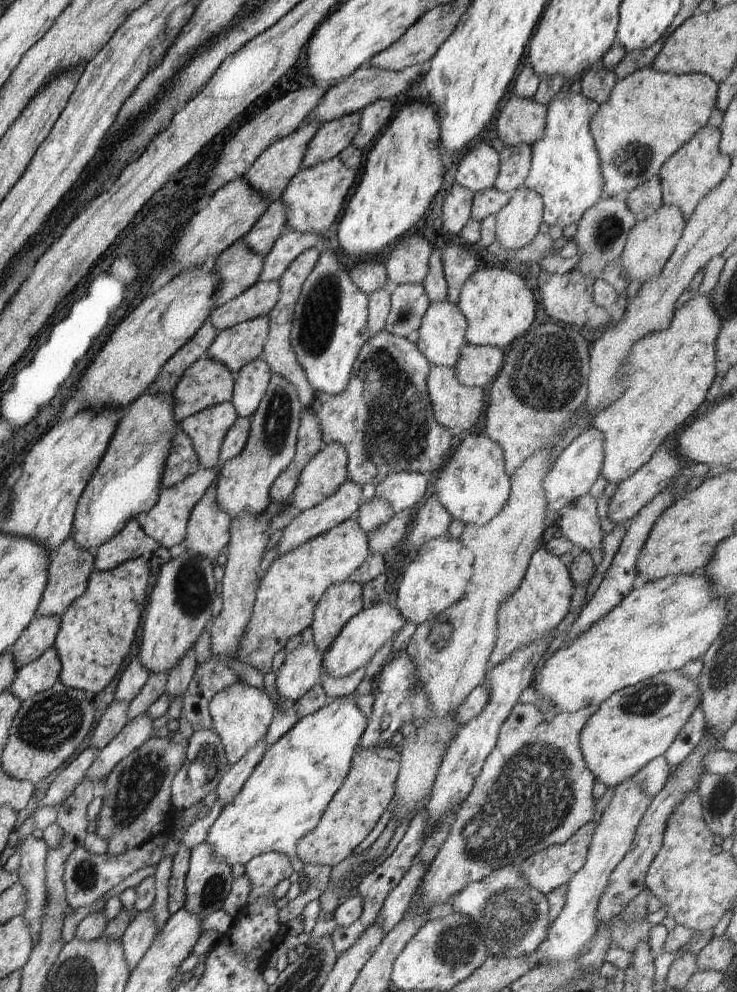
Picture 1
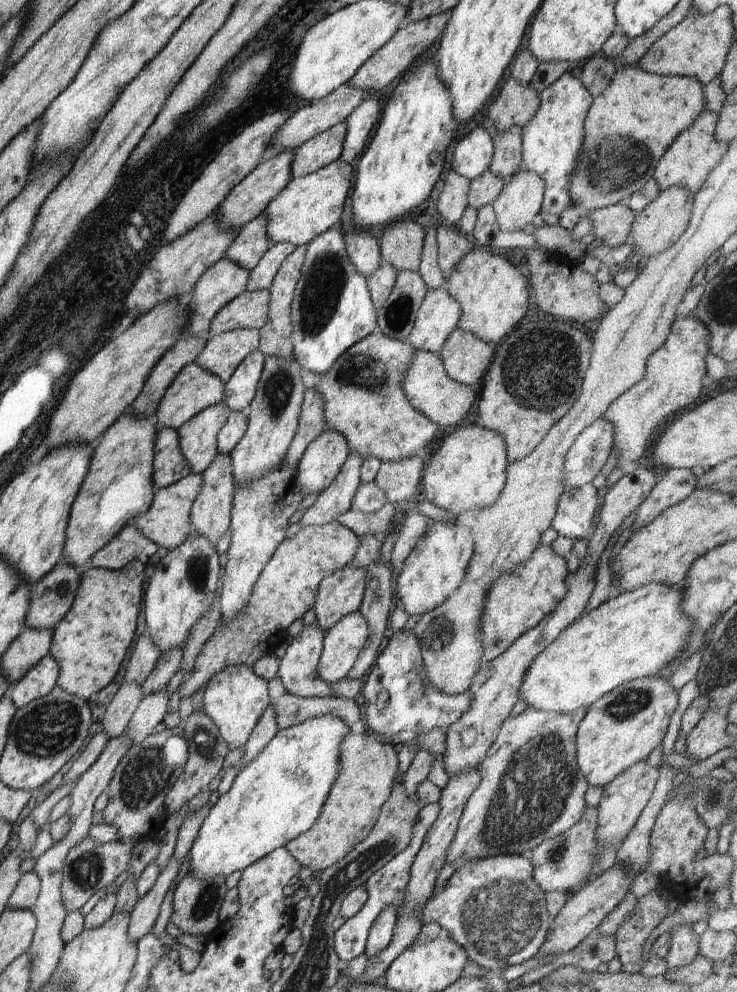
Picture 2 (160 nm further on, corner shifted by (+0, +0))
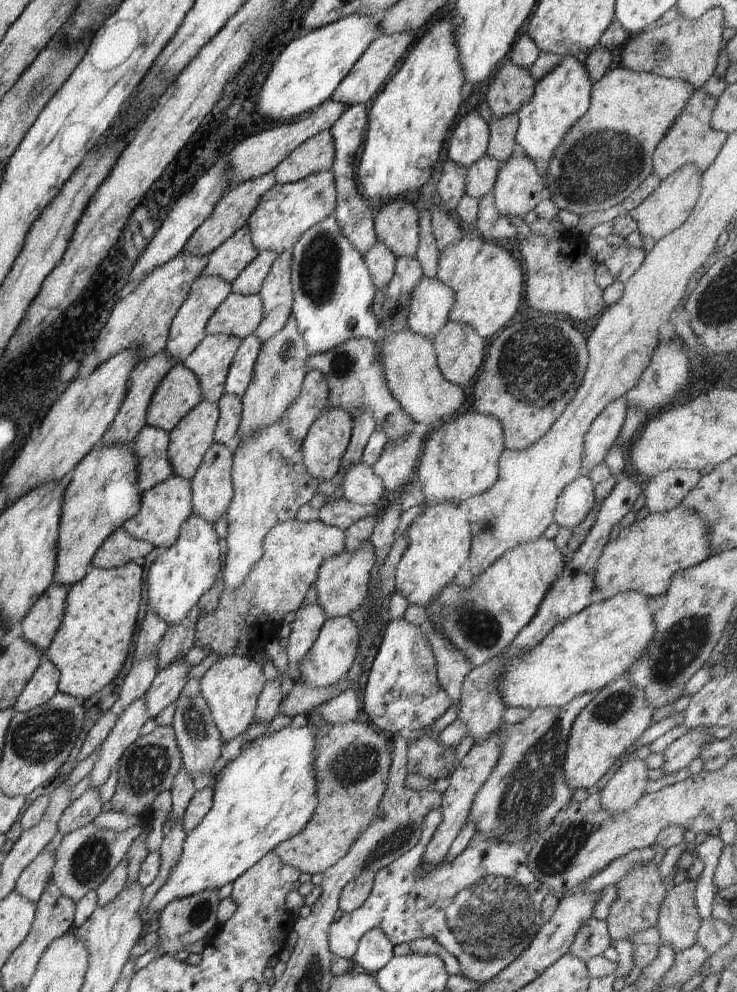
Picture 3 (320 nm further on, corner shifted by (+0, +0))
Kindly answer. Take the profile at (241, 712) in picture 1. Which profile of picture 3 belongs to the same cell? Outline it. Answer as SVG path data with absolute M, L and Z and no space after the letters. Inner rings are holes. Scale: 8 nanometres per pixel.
M226 656L218 660L200 679L200 693L211 711L214 725L224 744L243 734L254 724L259 695L267 680L256 657Z

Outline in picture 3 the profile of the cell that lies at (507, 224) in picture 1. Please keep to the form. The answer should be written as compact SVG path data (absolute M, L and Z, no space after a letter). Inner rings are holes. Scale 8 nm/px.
M517 151L499 169L493 190L496 210L509 219L523 218L544 199L545 191L537 166Z

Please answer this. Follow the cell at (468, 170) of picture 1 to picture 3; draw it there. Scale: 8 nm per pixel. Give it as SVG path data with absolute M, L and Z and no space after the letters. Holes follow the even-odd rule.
M470 112L457 121L448 140L448 157L458 166L470 168L487 155L489 124L479 112Z

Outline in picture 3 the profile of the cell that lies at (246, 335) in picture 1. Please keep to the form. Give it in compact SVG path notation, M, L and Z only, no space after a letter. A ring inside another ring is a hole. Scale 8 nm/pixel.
M232 334L207 335L181 364L196 374L202 398L216 402L224 395L229 368L242 344Z

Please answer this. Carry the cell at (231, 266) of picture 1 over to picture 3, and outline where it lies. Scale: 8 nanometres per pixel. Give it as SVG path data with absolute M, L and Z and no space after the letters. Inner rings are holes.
M200 276L192 284L188 298L182 304L182 307L178 310L178 314L176 314L172 322L169 338L165 346L166 354L172 356L178 363L184 362L196 350L198 344L207 336L206 326L210 318L212 318L218 306L221 306L222 302L230 294L232 294L232 284L226 282L224 278L220 278L220 276Z

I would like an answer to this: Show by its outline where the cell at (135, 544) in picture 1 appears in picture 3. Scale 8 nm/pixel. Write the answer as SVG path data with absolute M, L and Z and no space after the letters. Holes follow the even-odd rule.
M121 527L104 540L104 544L94 554L91 567L114 569L125 566L128 562L142 563L153 549L154 546L150 542L130 536Z

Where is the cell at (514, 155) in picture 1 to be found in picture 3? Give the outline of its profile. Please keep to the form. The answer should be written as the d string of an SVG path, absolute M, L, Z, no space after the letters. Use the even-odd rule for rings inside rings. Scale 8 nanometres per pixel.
M508 114L502 118L492 117L489 123L490 140L487 156L500 164L517 153L516 132L518 131L518 114Z

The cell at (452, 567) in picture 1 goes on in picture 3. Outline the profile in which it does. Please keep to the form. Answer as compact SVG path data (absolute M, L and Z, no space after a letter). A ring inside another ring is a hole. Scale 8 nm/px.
M452 502L422 505L424 512L415 518L407 530L408 548L396 568L396 592L402 594L410 606L427 608L448 584L455 582L466 563L472 546L472 530L470 522L466 520L466 512L458 516L456 508L460 508L460 505L454 506Z

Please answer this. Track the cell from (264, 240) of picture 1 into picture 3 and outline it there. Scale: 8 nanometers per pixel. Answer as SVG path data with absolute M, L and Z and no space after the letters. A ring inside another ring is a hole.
M245 225L208 256L208 264L201 276L220 276L232 283L258 254L252 244L250 228Z

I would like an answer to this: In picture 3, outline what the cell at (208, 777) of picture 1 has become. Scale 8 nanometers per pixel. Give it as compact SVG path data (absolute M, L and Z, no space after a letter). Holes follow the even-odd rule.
M201 694L194 698L179 696L175 704L176 712L171 728L174 730L178 748L182 752L184 770L190 774L190 778L194 778L198 774L215 776L222 764L221 753L224 744L218 728L214 725L206 700L202 698Z

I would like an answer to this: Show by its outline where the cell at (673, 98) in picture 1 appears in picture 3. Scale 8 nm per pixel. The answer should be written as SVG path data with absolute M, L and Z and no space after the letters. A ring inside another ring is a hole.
M624 66L608 71L606 76L602 76L591 87L590 109L568 130L564 142L554 152L552 160L548 164L538 162L536 165L540 176L546 182L545 196L559 210L579 216L605 212L624 202L650 174L653 174L654 150L658 142L665 138L666 132L672 128L676 116L682 114L694 91L690 82L668 79L648 72L635 72Z

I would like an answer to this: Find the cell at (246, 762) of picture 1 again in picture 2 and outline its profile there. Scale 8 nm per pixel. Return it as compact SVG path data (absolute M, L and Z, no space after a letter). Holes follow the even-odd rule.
M271 705L266 706L266 710L262 712L260 722L258 722L254 730L252 730L252 734L250 734L250 738L245 745L244 754L234 770L236 772L242 772L242 770L270 744L270 740L276 736L279 730L276 724L274 708L272 708Z

